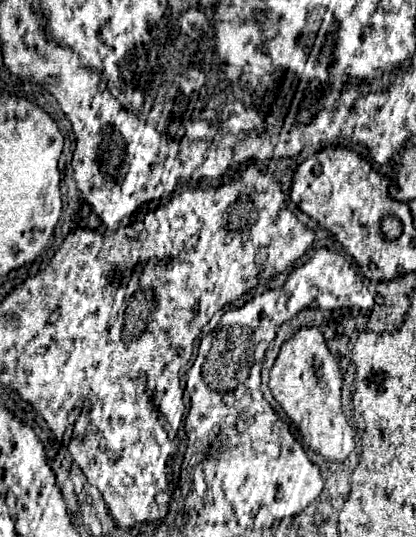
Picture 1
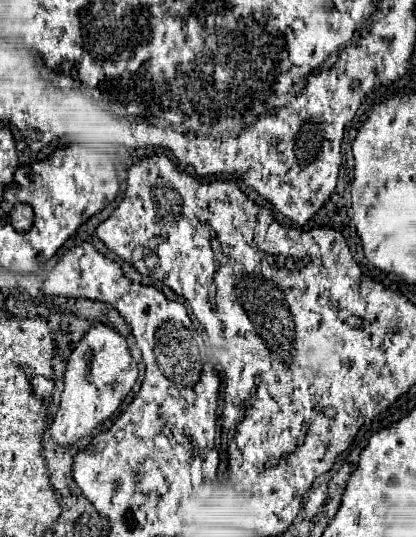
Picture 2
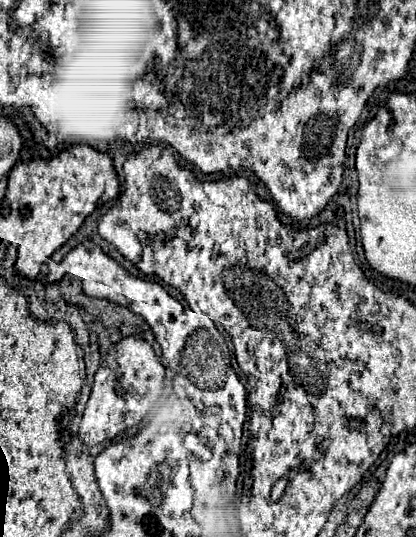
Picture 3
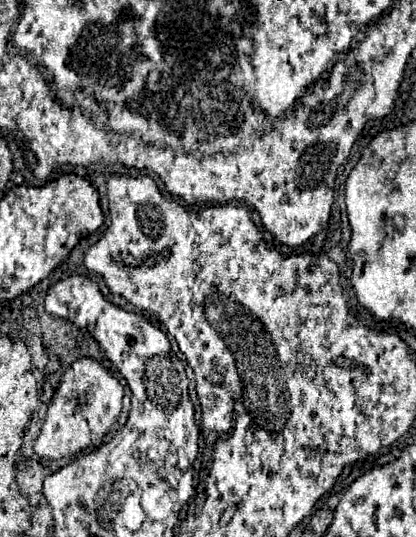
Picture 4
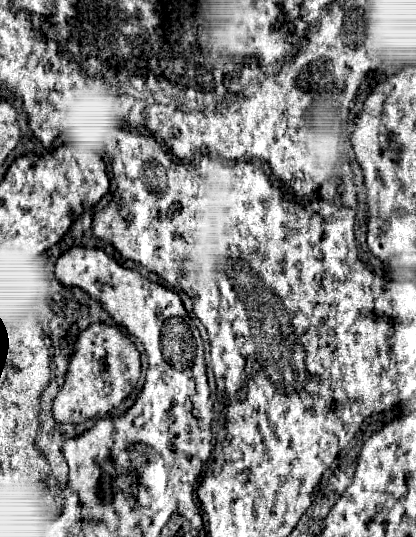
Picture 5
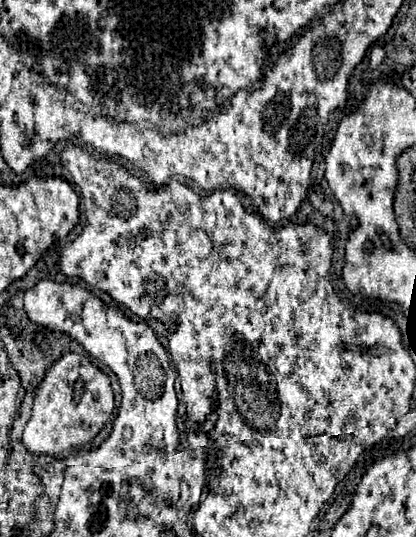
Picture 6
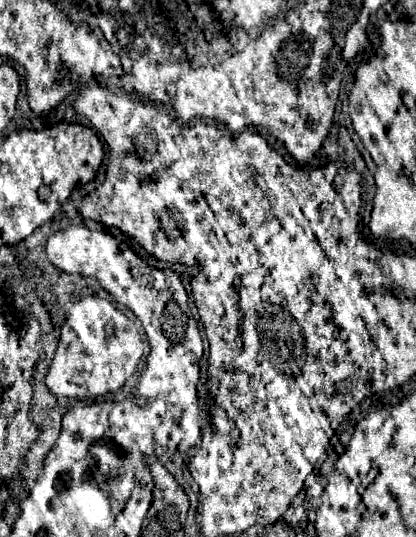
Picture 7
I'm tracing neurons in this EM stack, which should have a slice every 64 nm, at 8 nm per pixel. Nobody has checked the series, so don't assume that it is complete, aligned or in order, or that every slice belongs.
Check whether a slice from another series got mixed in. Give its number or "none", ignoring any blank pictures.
none

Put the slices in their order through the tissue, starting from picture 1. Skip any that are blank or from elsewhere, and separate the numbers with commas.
1, 2, 3, 4, 5, 6, 7

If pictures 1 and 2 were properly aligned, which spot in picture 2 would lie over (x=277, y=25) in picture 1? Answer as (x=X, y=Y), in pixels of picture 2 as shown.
(x=143, y=22)

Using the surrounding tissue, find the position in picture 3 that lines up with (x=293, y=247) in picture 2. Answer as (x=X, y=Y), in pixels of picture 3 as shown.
(x=295, y=251)

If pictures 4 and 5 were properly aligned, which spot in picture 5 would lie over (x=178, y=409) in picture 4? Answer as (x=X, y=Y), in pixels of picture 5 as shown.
(x=195, y=372)

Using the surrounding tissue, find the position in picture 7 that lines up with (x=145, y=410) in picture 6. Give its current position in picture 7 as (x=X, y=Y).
(x=171, y=357)

